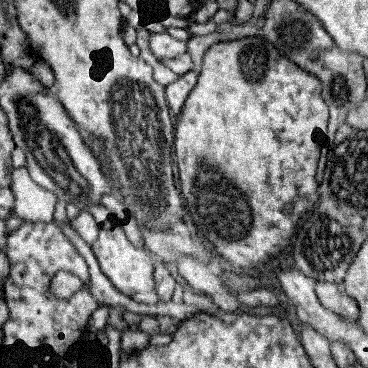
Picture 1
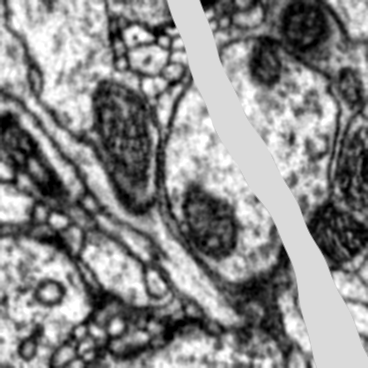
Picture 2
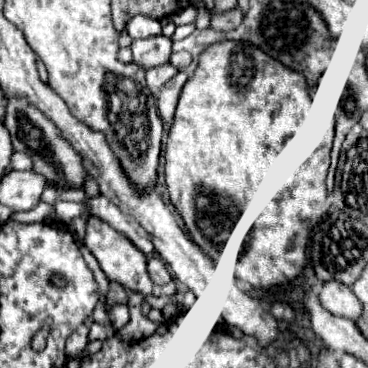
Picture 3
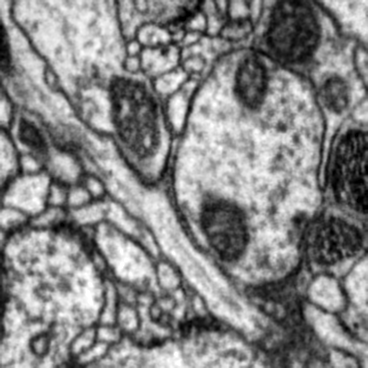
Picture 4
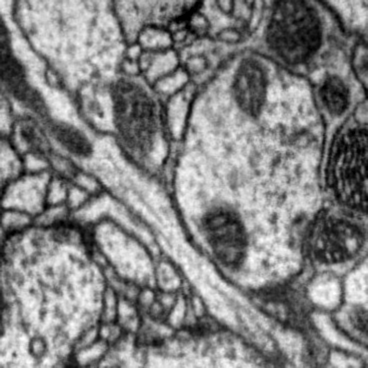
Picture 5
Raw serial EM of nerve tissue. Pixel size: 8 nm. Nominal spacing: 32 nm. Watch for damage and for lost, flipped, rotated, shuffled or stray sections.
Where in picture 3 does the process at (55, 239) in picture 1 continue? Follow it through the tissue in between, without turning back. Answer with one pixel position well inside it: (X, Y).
(25, 254)

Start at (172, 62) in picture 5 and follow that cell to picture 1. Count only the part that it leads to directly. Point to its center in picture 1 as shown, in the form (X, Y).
(163, 45)

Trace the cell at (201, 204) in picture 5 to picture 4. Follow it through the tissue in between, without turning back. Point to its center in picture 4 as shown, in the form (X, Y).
(246, 175)

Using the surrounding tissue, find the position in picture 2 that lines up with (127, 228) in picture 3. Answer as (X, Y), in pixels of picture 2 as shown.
(126, 238)

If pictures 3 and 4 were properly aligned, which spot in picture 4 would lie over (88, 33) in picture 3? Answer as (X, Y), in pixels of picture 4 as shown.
(97, 38)

